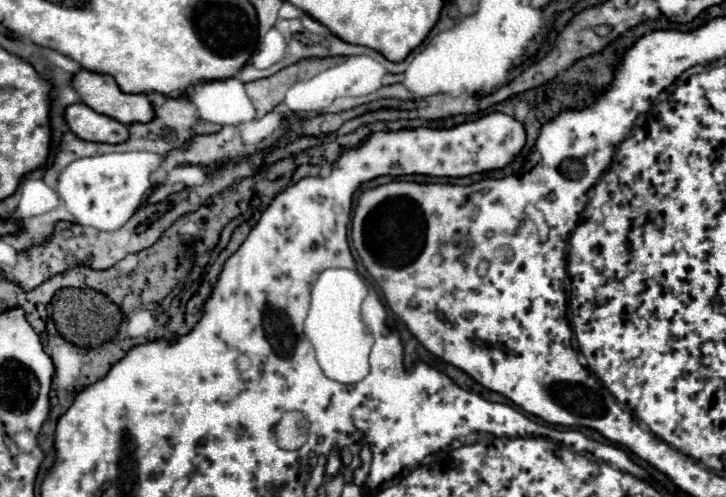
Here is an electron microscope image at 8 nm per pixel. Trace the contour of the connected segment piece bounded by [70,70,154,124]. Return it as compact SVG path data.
M80 70L72 76L70 86L78 92L80 100L94 112L106 114L122 124L150 122L154 110L146 94L126 94L118 88L116 80L108 74Z

